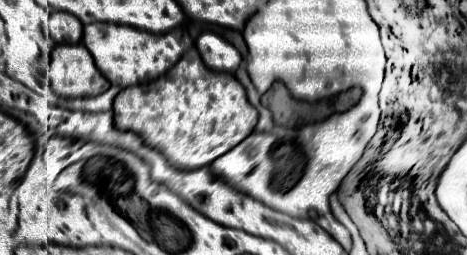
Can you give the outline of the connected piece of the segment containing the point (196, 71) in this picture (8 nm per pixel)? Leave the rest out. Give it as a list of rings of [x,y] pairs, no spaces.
[[[189,49],[183,59],[179,59],[179,63],[159,79],[135,87],[125,87],[113,101],[113,125],[121,131],[137,133],[145,145],[163,153],[169,165],[175,169],[199,169],[213,163],[217,157],[241,143],[255,129],[255,123],[257,109],[247,101],[243,85],[235,79],[235,75],[211,71],[205,67],[203,59],[199,59],[195,49]]]

